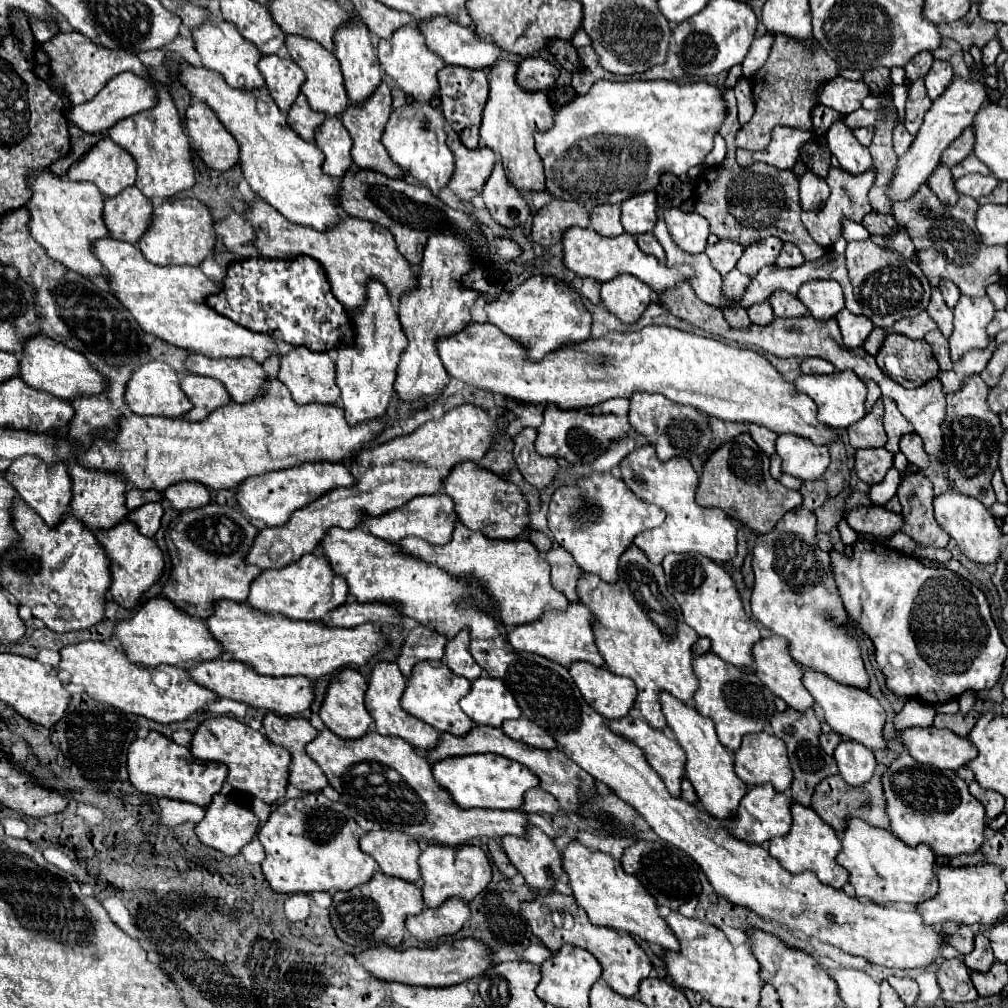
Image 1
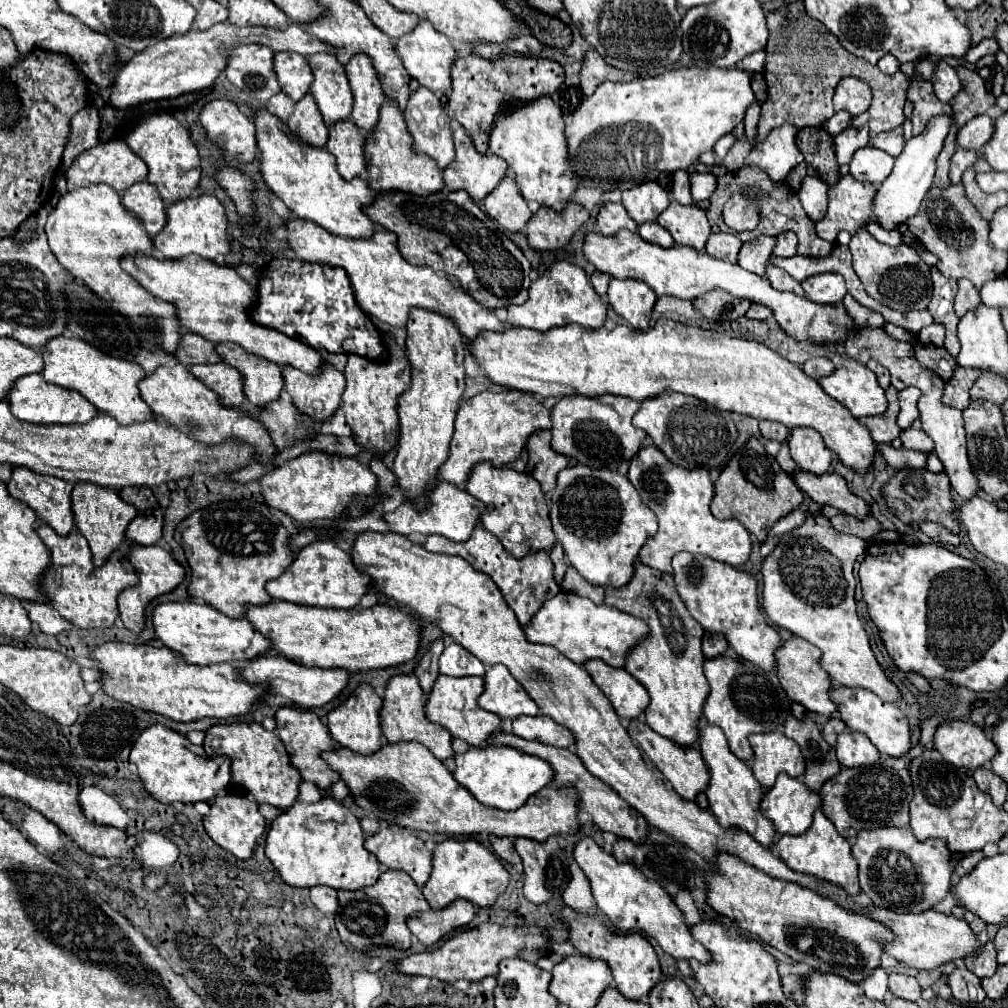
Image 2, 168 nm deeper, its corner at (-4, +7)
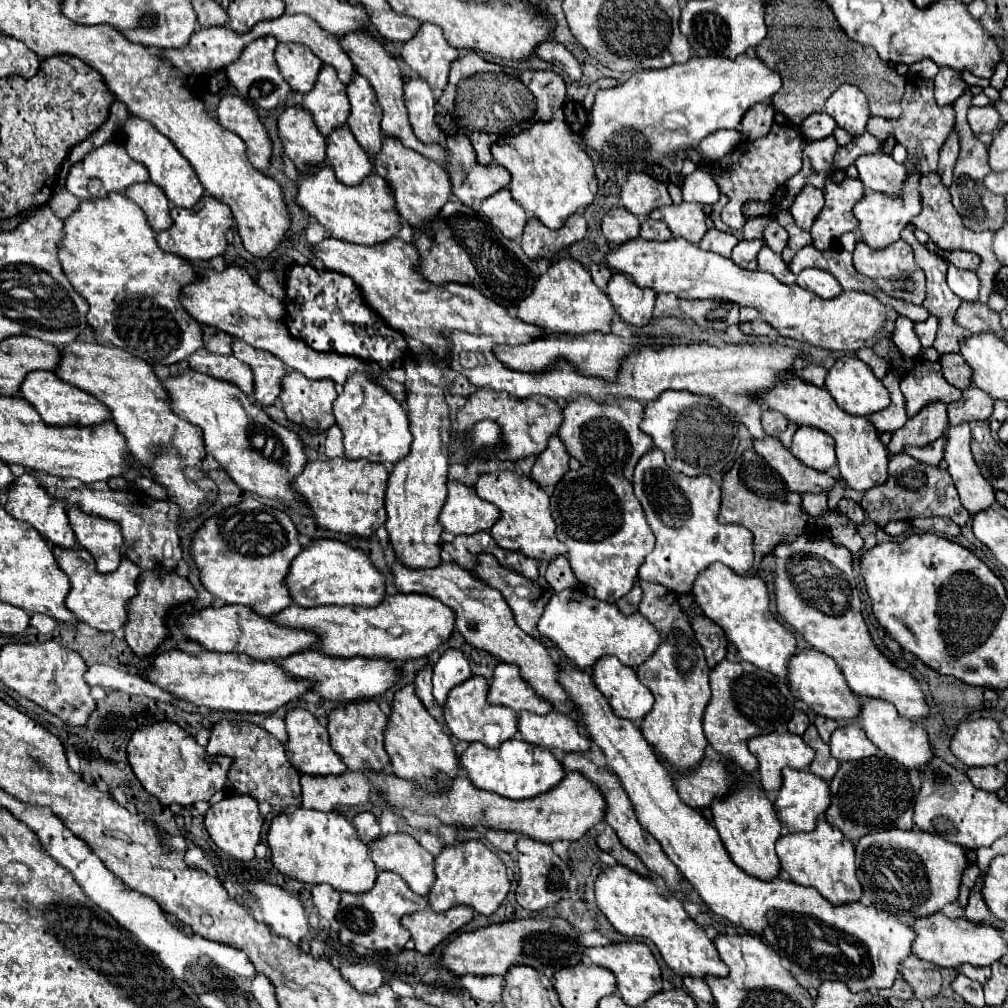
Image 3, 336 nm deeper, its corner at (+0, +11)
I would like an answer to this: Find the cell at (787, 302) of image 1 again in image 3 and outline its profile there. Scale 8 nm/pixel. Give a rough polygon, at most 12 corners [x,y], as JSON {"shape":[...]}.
{"shape":[[768,245],[758,253],[758,269],[792,285],[796,275]]}

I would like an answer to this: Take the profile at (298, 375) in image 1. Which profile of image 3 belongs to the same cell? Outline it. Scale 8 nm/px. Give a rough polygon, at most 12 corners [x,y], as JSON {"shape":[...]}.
{"shape":[[284,377],[288,421],[312,431],[336,423],[334,381]]}

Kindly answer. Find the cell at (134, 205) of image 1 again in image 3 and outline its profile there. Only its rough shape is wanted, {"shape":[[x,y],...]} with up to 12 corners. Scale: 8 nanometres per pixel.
{"shape":[[146,181],[124,195],[148,215],[156,233],[172,227],[168,199]]}

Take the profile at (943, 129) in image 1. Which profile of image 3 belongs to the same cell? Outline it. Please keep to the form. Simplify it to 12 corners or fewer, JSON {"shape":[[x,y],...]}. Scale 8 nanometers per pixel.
{"shape":[[918,171],[902,199],[866,193],[854,205],[862,241],[884,249],[920,213]]}

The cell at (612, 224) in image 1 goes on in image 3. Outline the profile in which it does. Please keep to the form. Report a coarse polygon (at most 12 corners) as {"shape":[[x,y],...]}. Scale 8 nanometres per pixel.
{"shape":[[624,207],[608,211],[602,233],[612,245],[640,235],[640,219]]}

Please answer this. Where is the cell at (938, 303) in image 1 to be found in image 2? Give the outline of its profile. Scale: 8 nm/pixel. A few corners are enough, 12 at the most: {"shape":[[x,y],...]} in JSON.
{"shape":[[932,269],[928,305],[936,323],[946,327],[946,351],[956,357],[960,343],[954,313],[956,283]]}

